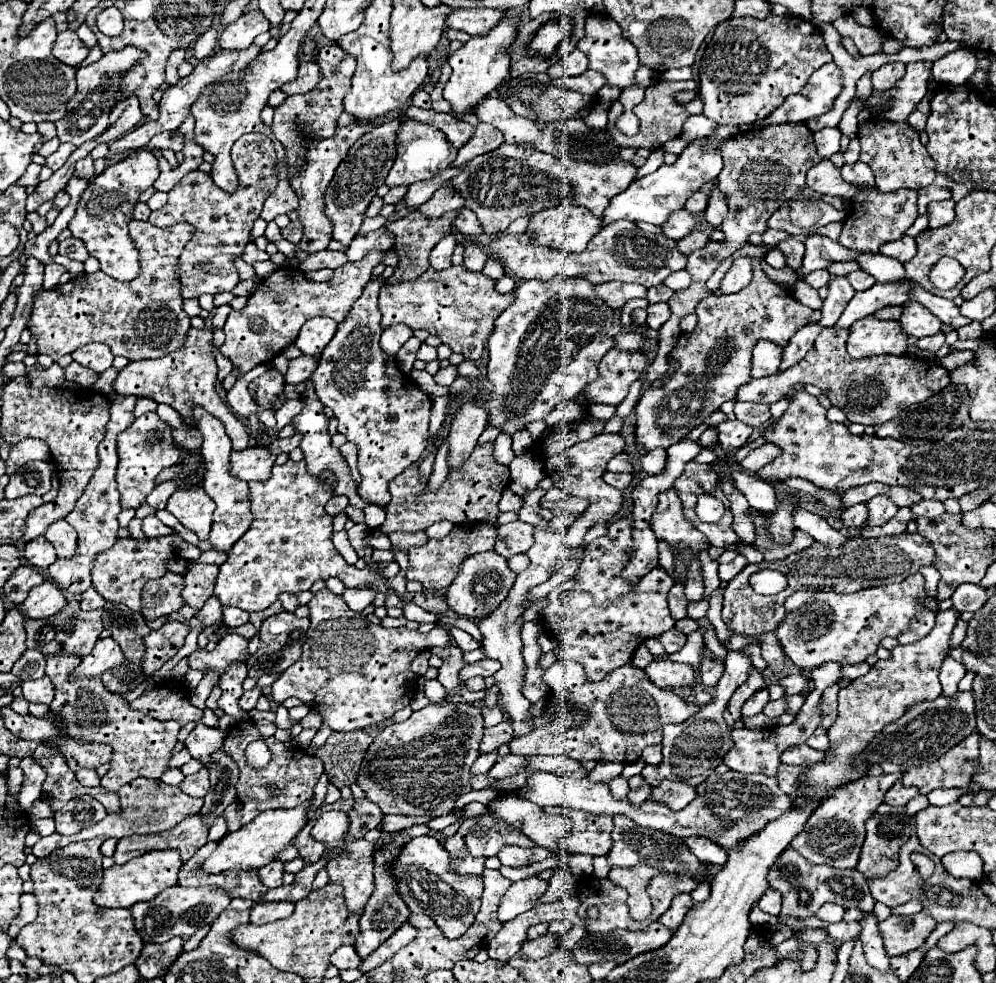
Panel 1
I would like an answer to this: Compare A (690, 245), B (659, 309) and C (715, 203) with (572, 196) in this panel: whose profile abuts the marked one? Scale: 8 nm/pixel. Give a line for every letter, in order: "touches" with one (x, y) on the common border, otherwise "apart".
A: apart
B: apart
C: apart

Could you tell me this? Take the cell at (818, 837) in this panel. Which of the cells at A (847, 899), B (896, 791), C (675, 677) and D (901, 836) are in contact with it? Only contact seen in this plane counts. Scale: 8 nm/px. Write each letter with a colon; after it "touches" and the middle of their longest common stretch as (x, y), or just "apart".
A: touches (818, 863)
B: touches (889, 788)
C: apart
D: touches (865, 832)

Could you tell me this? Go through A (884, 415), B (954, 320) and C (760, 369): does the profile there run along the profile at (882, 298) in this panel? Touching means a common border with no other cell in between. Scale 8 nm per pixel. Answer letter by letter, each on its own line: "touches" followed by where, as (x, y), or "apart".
A: touches (841, 329)
B: touches (910, 289)
C: apart

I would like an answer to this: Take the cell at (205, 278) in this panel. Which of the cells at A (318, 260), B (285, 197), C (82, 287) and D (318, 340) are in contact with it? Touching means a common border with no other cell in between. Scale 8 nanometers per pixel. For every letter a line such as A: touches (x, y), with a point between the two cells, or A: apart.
A: apart
B: touches (266, 199)
C: touches (182, 249)
D: apart

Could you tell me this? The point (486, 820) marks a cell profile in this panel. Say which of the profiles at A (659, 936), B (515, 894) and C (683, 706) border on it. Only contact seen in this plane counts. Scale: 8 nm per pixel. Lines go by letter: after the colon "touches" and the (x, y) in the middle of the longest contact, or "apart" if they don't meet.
A: apart
B: apart
C: apart

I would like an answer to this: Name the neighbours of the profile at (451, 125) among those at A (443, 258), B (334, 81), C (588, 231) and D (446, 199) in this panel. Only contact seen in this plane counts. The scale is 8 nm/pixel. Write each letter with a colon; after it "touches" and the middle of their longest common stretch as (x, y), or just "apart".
A: apart
B: apart
C: apart
D: apart

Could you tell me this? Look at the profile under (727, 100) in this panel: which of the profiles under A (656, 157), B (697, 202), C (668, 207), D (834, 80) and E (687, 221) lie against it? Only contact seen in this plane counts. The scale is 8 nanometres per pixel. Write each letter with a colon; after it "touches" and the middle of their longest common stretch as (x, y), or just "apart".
A: apart
B: apart
C: touches (732, 125)
D: touches (792, 94)
E: apart

